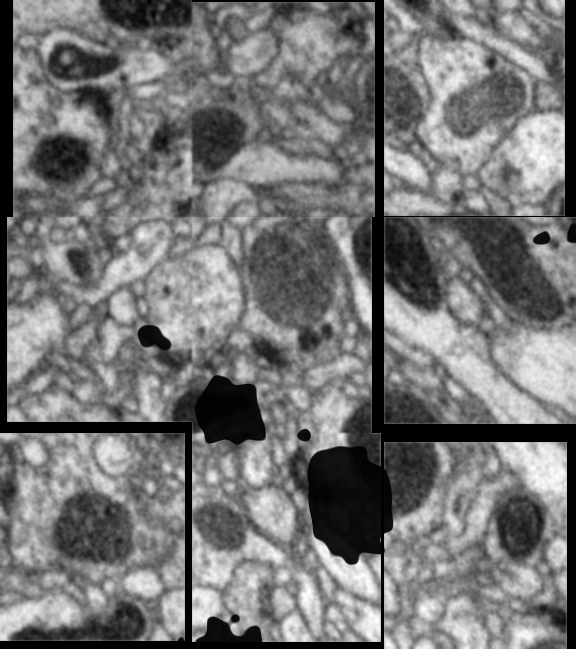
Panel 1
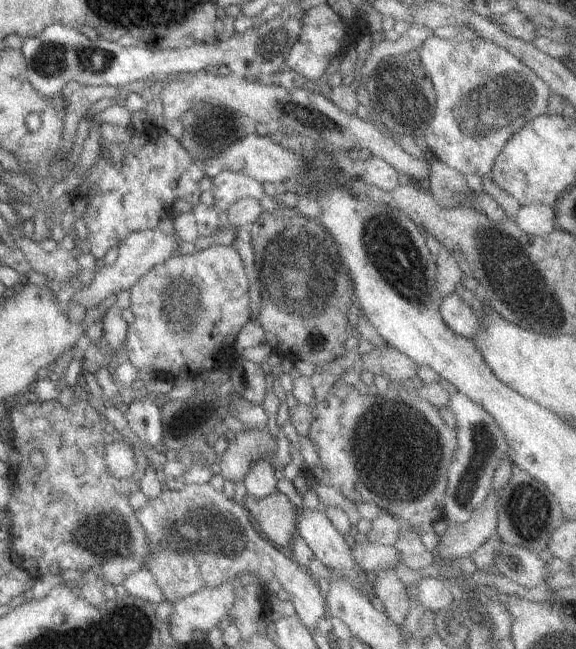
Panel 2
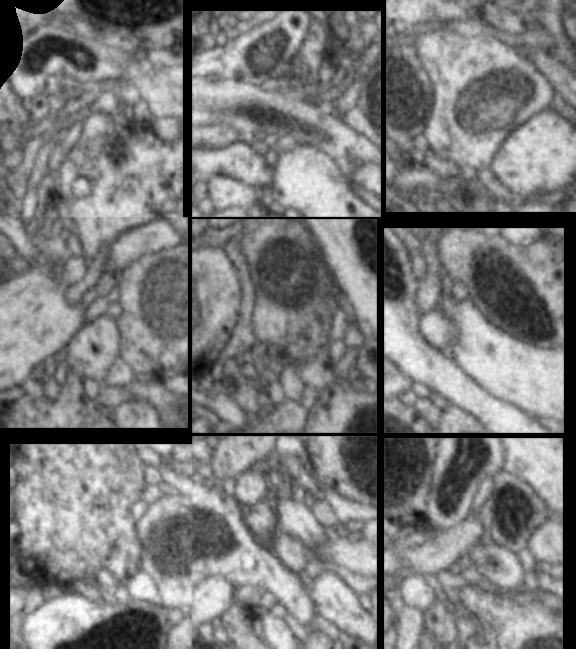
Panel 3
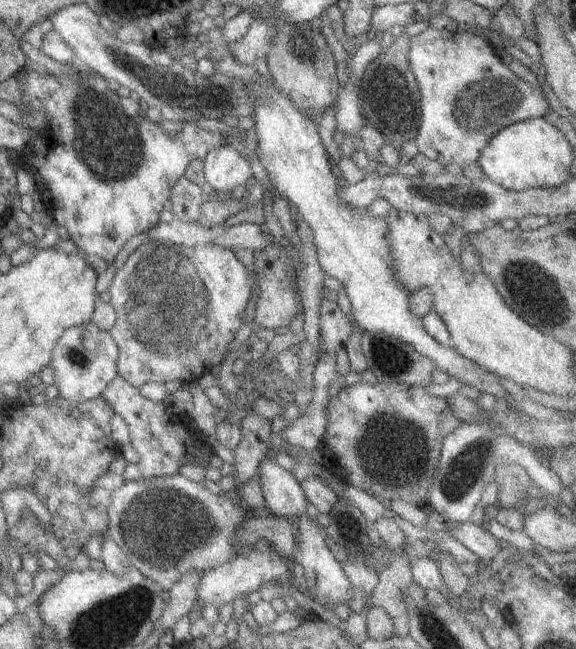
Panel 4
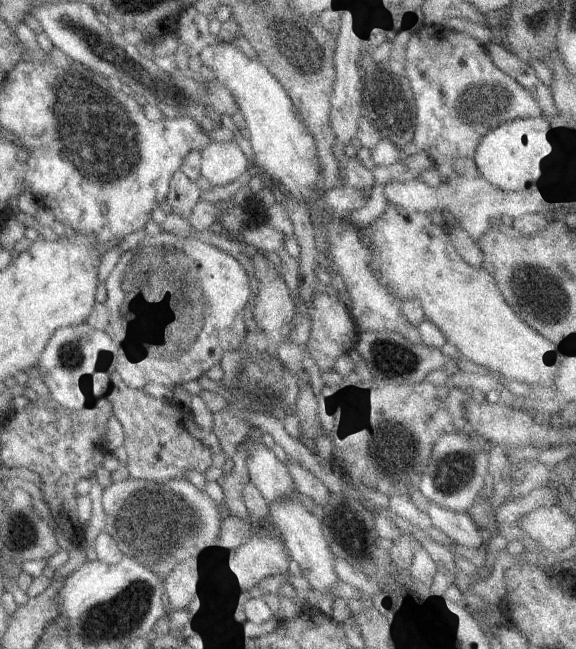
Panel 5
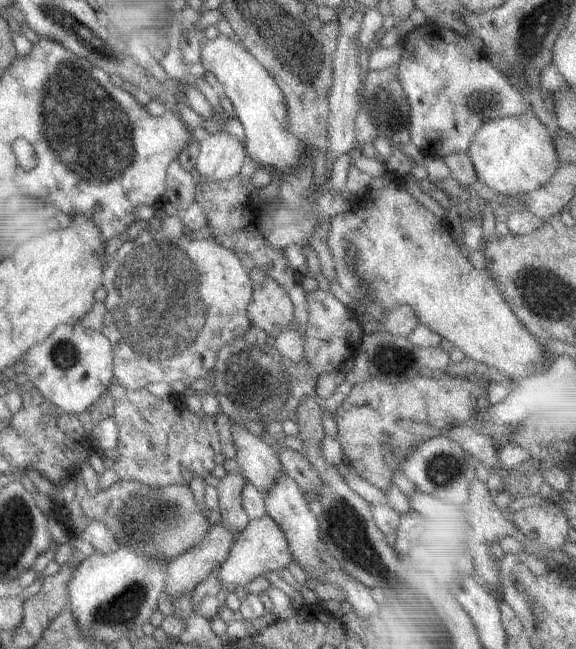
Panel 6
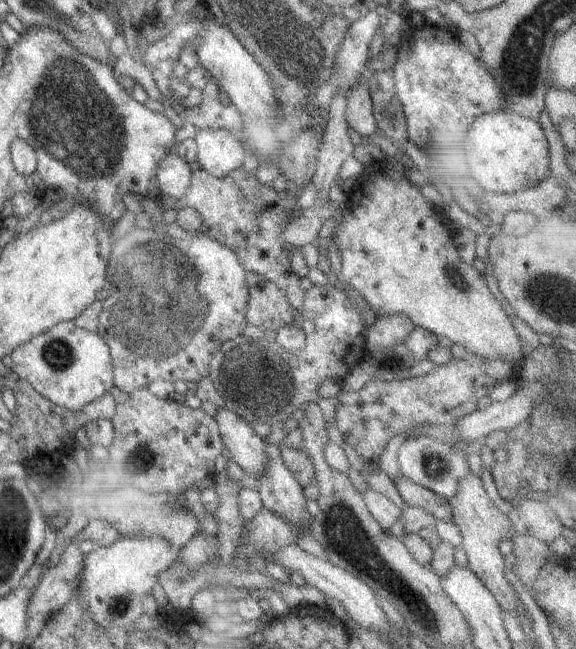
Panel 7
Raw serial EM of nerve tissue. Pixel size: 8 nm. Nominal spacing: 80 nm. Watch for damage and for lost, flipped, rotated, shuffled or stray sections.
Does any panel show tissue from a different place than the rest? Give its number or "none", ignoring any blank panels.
none

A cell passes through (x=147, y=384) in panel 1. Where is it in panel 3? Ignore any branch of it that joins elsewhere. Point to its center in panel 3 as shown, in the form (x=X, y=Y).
(x=140, y=417)

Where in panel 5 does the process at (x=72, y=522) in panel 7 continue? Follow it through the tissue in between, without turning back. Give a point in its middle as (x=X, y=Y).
(x=159, y=524)

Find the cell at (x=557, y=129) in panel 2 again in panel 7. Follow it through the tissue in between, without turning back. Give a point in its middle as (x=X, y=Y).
(x=507, y=153)

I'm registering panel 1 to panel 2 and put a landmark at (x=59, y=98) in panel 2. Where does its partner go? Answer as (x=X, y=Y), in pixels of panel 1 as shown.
(x=72, y=98)

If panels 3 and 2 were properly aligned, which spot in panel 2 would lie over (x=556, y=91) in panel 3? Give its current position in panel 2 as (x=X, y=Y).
(x=554, y=95)

